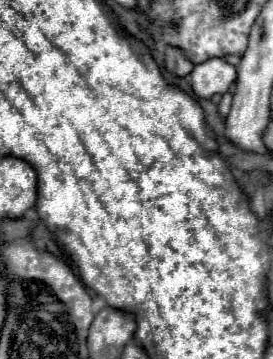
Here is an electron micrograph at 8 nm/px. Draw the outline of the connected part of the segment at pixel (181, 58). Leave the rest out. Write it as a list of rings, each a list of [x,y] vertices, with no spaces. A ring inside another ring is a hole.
[[[168,48],[166,50],[166,62],[164,62],[164,68],[172,74],[172,76],[188,76],[192,70],[194,70],[194,64],[182,54],[182,50],[178,48]]]

